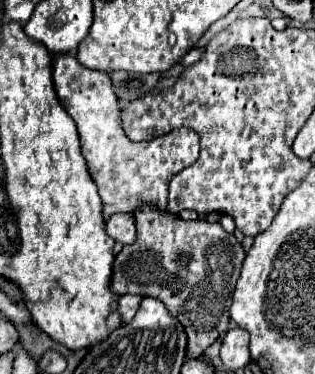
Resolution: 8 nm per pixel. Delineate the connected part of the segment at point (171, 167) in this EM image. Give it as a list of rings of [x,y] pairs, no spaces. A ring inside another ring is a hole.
[[[71,54],[53,56],[53,84],[61,106],[75,120],[81,140],[81,154],[99,188],[103,200],[103,216],[137,210],[143,202],[157,204],[165,212],[167,186],[173,174],[191,166],[199,158],[199,136],[191,128],[177,128],[149,142],[129,142],[119,122],[119,100],[105,72],[89,70]]]

